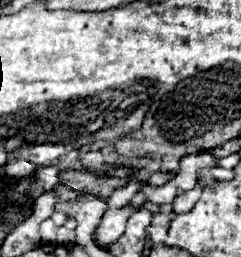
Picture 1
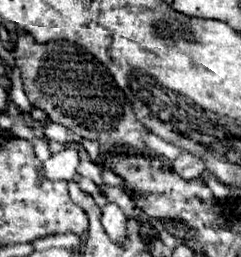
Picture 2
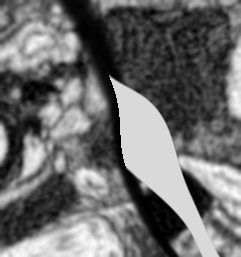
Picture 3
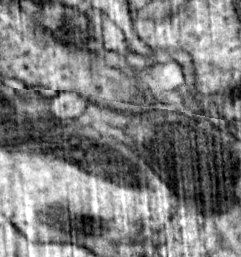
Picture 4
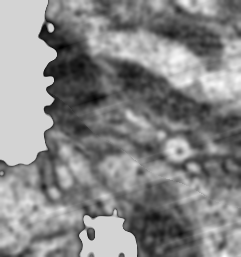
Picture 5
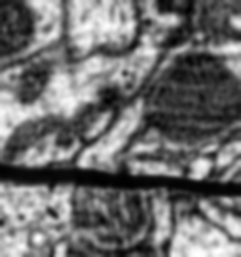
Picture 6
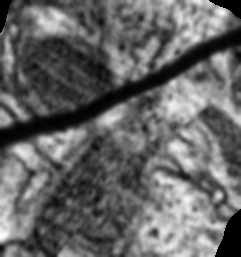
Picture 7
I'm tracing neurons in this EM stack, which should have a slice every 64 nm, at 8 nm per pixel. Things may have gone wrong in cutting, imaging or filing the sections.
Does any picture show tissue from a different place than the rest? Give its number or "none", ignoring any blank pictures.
3

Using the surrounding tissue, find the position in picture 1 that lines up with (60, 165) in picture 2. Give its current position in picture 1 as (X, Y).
(208, 184)

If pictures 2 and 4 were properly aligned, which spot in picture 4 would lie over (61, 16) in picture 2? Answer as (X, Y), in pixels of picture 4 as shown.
(195, 224)

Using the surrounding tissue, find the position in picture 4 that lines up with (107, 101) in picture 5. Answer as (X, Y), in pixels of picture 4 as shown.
(142, 145)

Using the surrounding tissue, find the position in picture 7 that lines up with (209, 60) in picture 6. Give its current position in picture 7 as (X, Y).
(79, 43)

